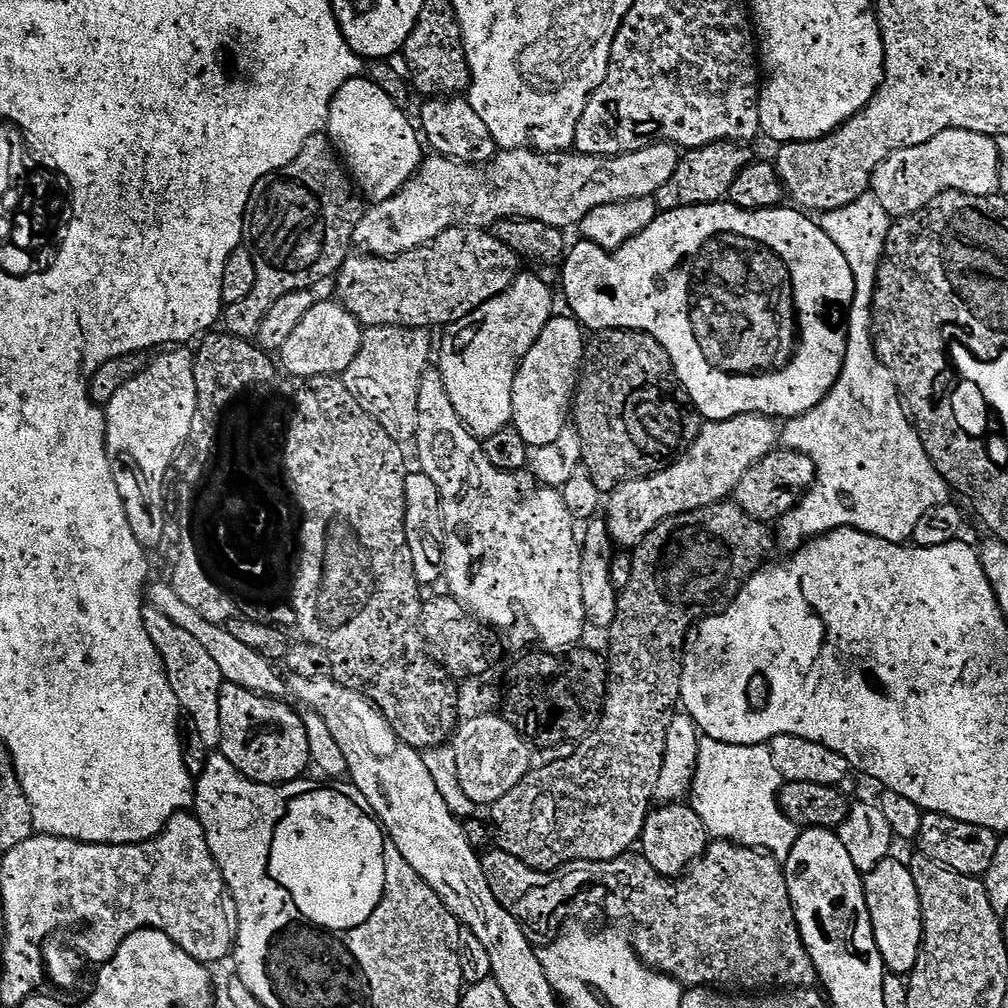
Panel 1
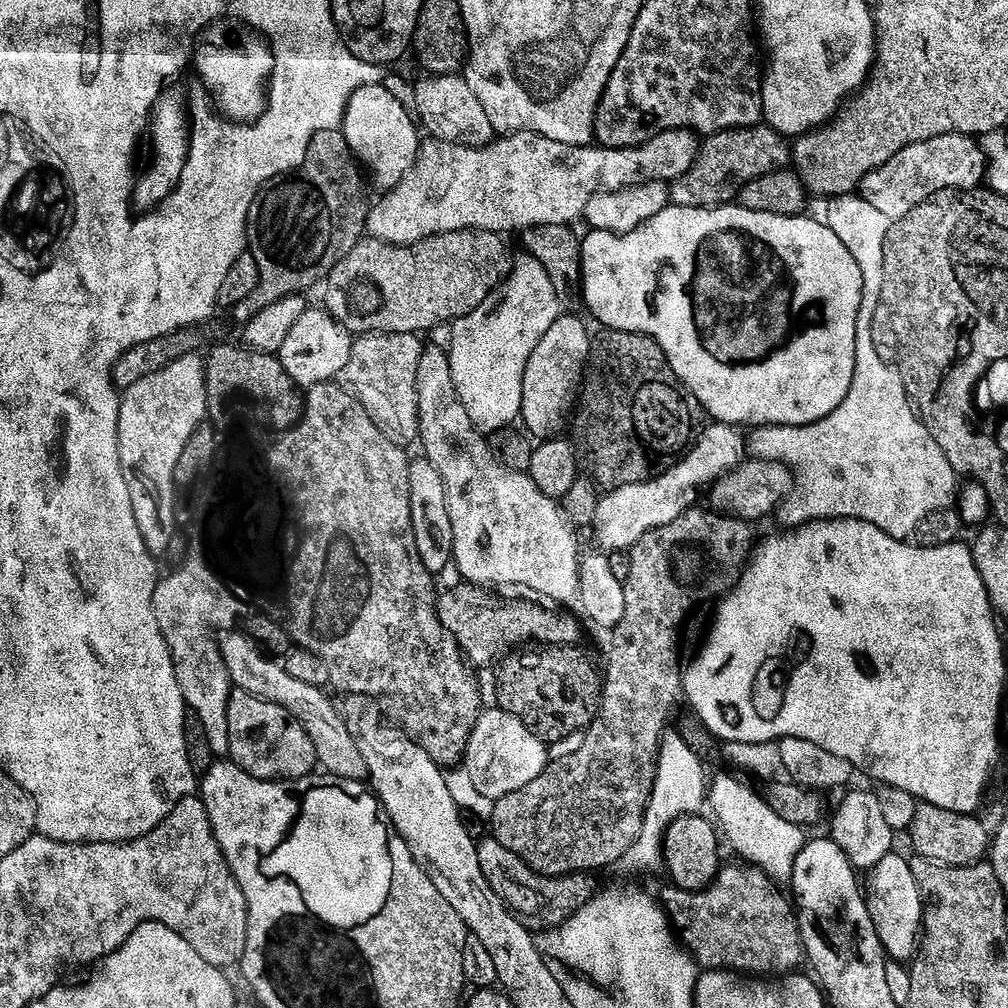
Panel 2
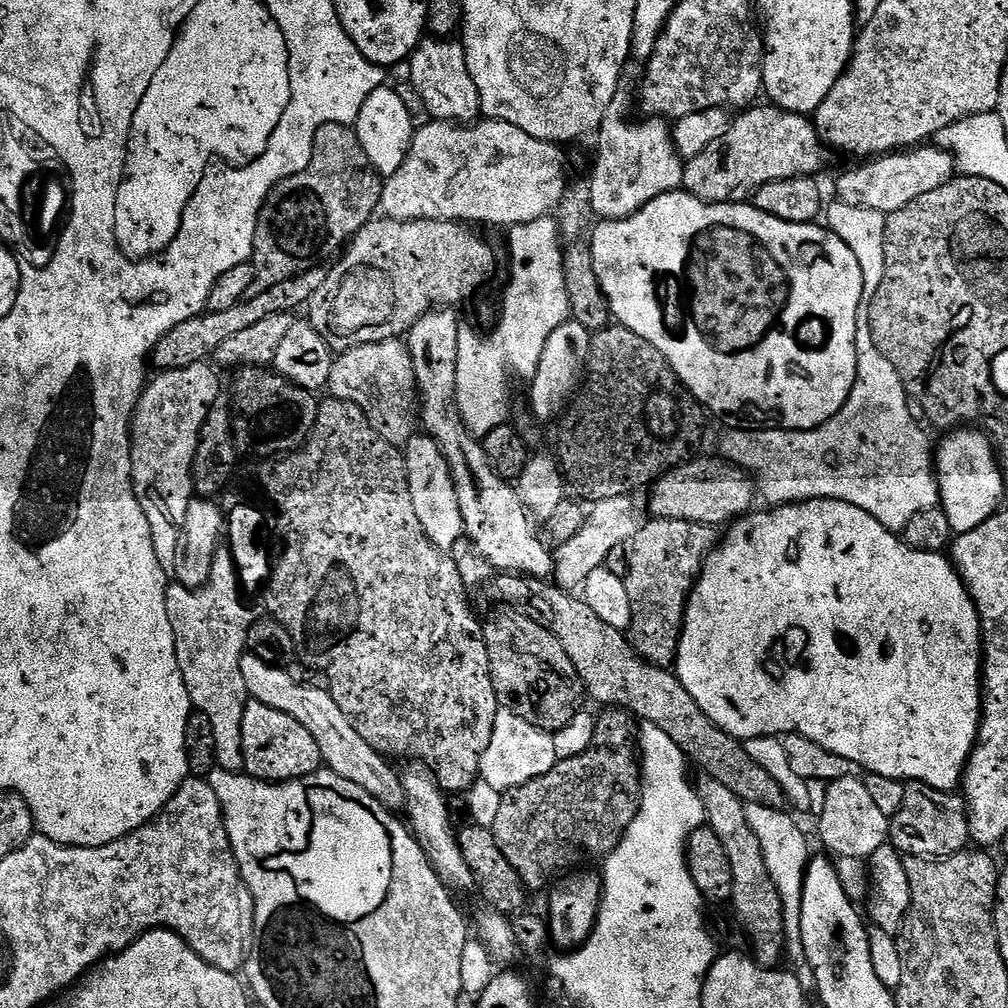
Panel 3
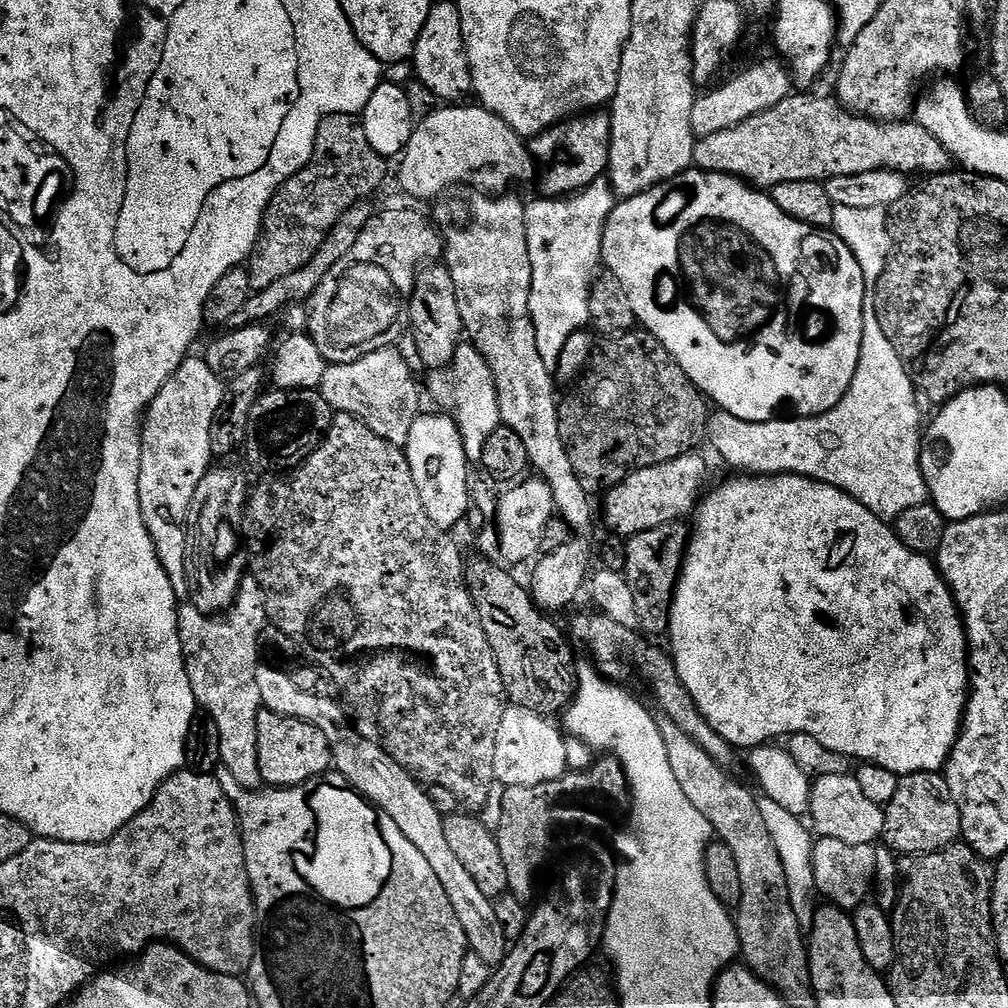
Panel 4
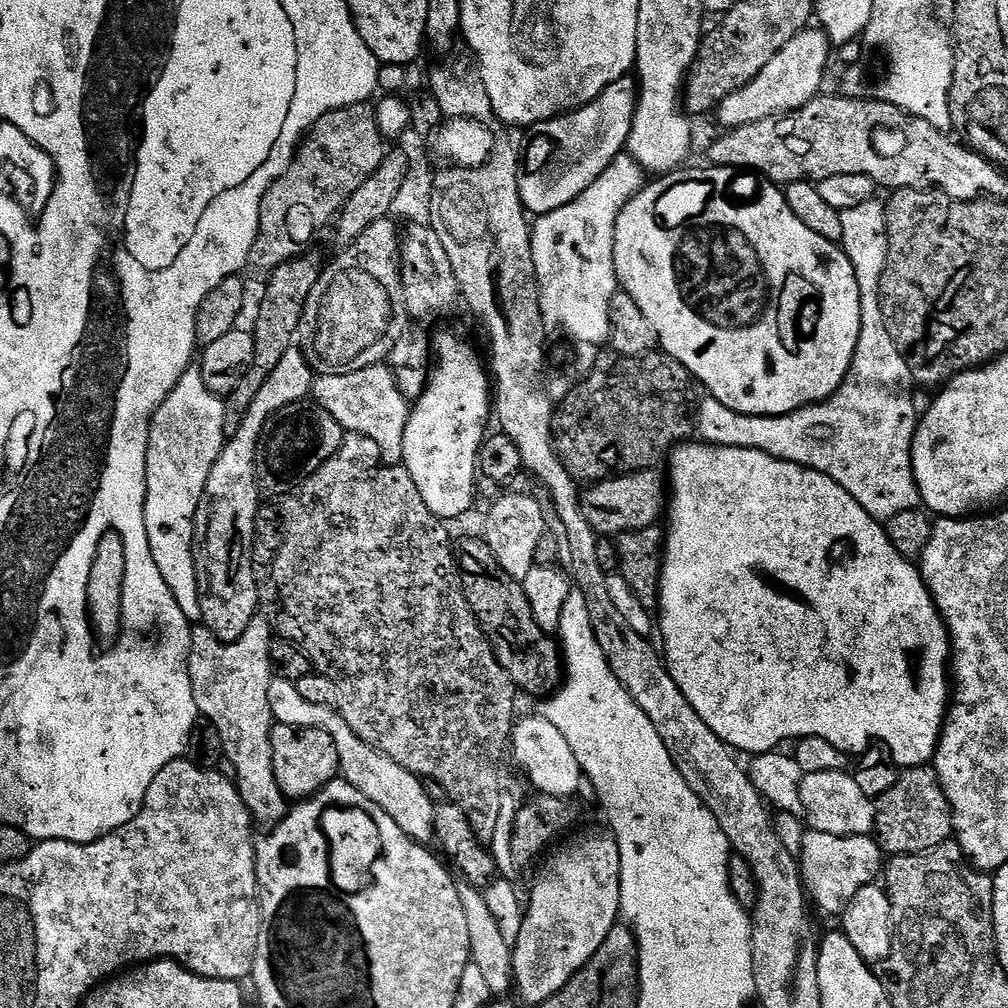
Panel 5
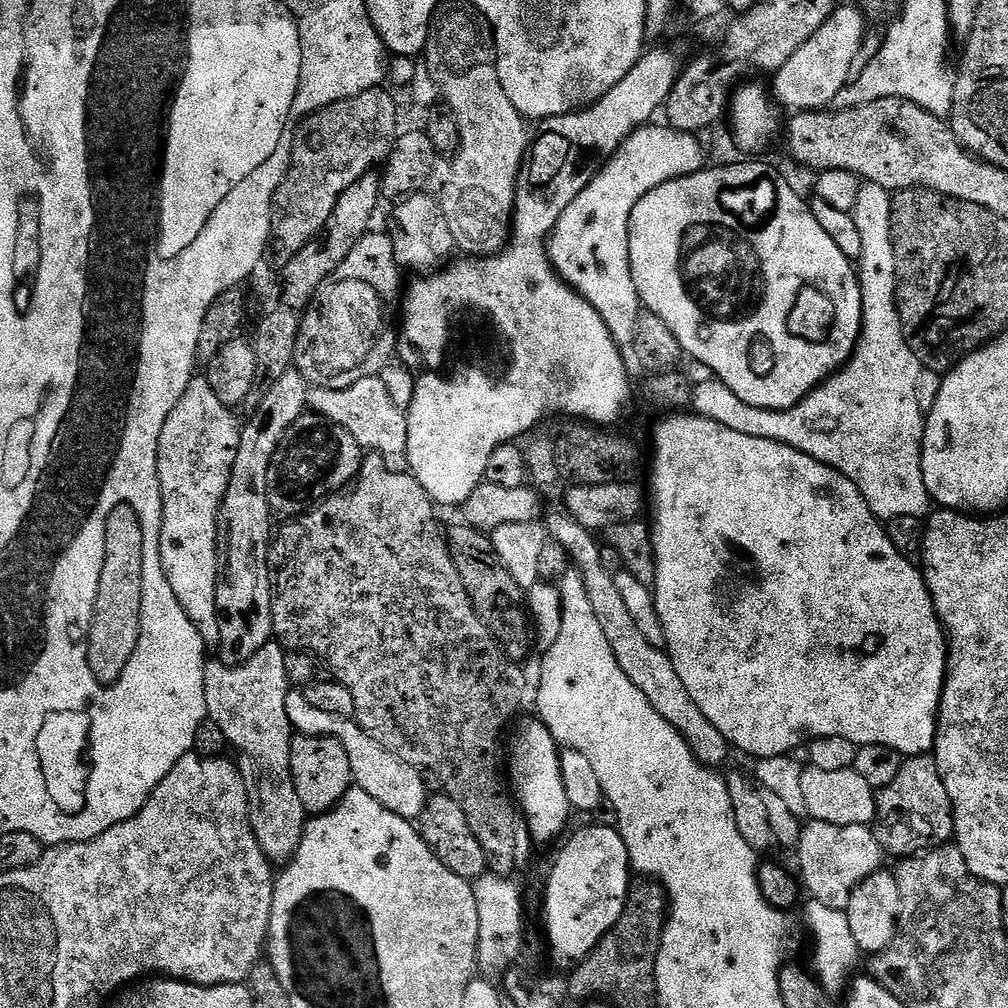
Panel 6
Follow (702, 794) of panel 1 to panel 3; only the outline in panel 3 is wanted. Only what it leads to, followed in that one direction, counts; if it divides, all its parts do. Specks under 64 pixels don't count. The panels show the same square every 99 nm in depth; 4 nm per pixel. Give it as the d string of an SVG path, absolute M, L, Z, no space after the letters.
M753 804L747 805L746 810L748 825L762 846L767 872L782 898L785 967L794 972L804 994L811 995L816 989L816 980L811 976L812 967L806 958L806 950L802 944L802 886L810 859L806 836L787 811L770 810L769 807L754 806Z

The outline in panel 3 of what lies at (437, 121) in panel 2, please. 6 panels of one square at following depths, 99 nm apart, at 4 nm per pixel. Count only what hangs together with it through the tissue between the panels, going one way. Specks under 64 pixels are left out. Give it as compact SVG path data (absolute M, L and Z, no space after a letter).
M421 39L412 51L407 68L410 81L422 96L432 120L467 126L481 119L478 86L474 86L474 78L470 78L470 66L466 66L464 46L459 39Z

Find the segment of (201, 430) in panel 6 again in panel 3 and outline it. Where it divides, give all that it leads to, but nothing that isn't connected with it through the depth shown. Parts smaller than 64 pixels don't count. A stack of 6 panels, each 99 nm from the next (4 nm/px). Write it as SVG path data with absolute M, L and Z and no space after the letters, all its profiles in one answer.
M208 362L186 366L184 369L161 371L156 376L157 380L145 387L136 404L136 415L132 418L132 485L136 488L136 497L146 514L146 522L150 522L154 554L158 554L162 570L169 574L176 571L176 558L182 552L186 510L194 498L192 463L198 450L199 432L206 422L208 408L214 406L215 400L222 396L220 380L215 371L217 369Z

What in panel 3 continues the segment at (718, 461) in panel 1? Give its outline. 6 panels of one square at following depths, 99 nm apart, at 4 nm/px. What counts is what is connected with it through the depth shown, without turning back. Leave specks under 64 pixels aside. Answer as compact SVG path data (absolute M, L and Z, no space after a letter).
M619 496L595 501L587 509L582 530L570 538L570 542L559 545L554 552L552 576L554 584L563 590L583 589L586 578L594 574L594 570L605 567L609 563L608 555L616 547L627 545L634 538L634 534L641 526L642 517L636 509L635 499L632 496Z

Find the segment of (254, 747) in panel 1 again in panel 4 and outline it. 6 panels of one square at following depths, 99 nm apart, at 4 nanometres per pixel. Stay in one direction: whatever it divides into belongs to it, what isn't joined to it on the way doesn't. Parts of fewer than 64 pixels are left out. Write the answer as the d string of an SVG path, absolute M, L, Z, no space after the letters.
M261 710L258 714L258 770L265 785L273 788L293 788L310 778L323 776L333 767L332 747L313 724L298 718Z

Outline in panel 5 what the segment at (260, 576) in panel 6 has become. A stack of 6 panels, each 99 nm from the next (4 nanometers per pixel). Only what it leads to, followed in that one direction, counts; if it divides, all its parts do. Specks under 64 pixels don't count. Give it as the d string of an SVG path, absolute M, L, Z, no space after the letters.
M293 346L279 359L278 366L270 373L270 378L263 383L262 390L255 395L249 409L243 414L239 423L235 425L230 439L225 443L218 462L210 470L210 478L206 482L206 490L202 494L202 502L198 506L196 515L196 577L198 578L198 594L202 602L202 624L209 628L222 642L229 644L242 634L246 634L246 626L254 622L254 618L261 611L261 585L256 584L256 568L252 565L252 543L256 540L256 515L260 512L260 496L262 489L260 479L256 473L256 455L260 445L260 436L264 427L278 410L291 404L307 401L312 395L312 381L314 373L308 359L299 347Z

